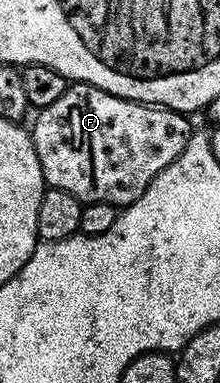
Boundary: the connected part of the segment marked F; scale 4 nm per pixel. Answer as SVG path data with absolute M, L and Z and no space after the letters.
M73 83L64 96L58 98L58 102L54 102L49 108L43 109L37 116L40 117L36 120L36 128L34 127L34 139L36 141L36 149L40 155L40 161L42 162L42 170L44 171L47 187L49 189L66 190L70 194L74 194L81 202L87 202L88 204L103 204L116 198L112 196L120 195L121 201L119 200L119 203L121 205L127 206L131 204L135 197L142 195L180 157L182 150L186 150L189 138L194 134L194 128L188 125L189 117L185 113L173 112L171 108L137 104L135 100L123 100L114 94L95 88L93 84Z

